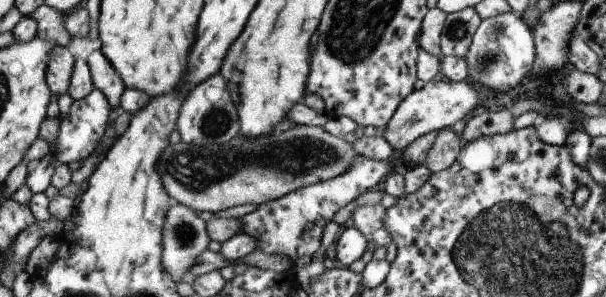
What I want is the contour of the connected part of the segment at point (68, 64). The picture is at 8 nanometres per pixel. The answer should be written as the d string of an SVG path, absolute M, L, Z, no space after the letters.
M57 44L54 45L50 57L46 84L53 91L54 96L58 97L64 93L69 93L76 58L70 53L68 47Z

